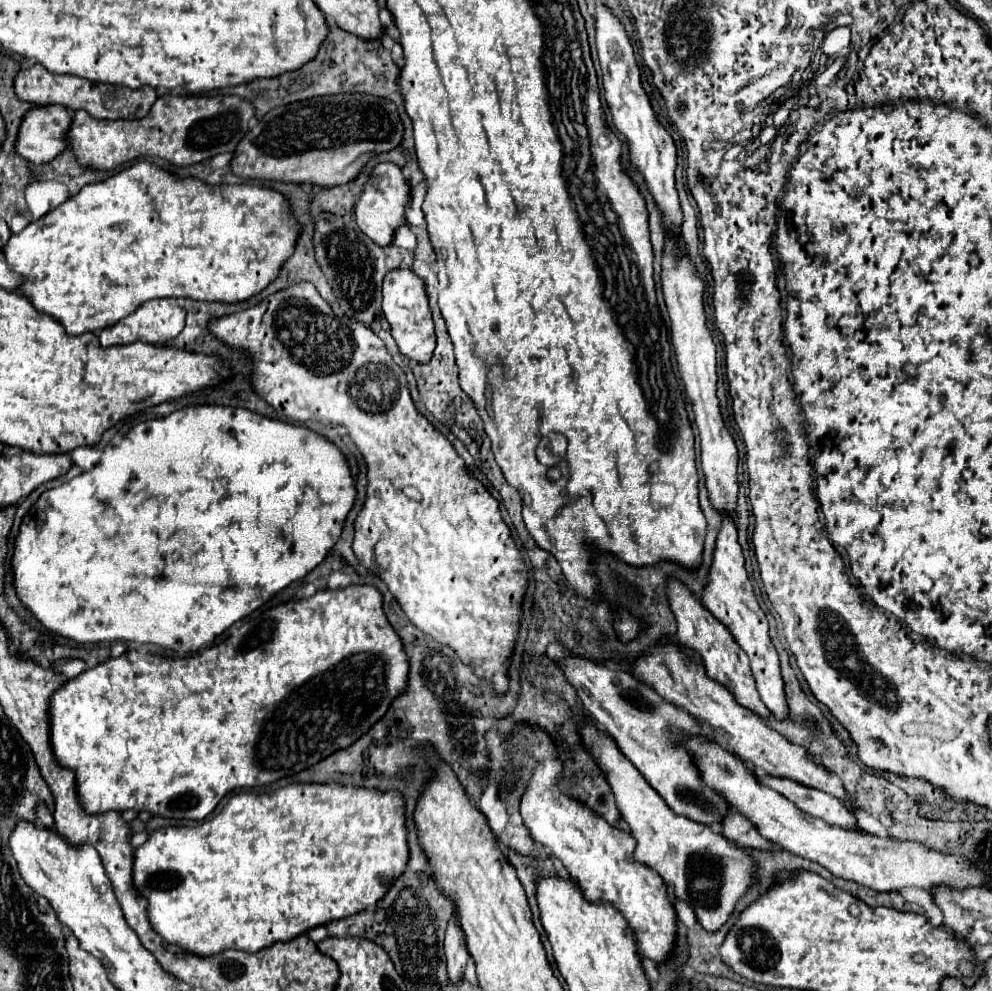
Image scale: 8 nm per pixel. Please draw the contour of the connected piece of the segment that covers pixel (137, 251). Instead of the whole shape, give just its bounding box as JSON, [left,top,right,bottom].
[4,162,298,336]

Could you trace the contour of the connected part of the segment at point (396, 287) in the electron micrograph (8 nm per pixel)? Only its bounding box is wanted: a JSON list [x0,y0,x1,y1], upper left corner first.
[382,270,436,364]

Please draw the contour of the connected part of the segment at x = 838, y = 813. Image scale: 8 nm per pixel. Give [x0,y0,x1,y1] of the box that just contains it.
[756,770,864,832]

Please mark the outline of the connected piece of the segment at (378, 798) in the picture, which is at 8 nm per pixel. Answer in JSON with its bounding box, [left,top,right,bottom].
[132,784,408,956]

